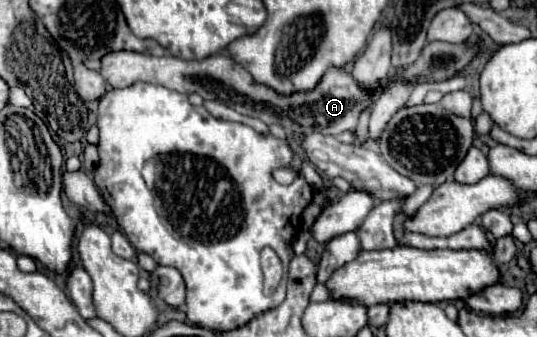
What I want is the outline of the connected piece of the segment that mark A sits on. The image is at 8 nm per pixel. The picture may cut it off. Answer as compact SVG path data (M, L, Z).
M112 52L102 58L102 70L100 74L106 78L106 82L112 88L126 88L138 80L160 84L170 90L192 94L198 92L204 100L218 100L234 110L238 110L244 116L258 118L264 124L278 124L290 132L298 134L332 134L338 136L346 130L354 130L358 124L358 118L362 110L370 108L374 100L386 90L380 86L378 90L362 90L352 78L352 72L342 70L326 70L322 76L322 82L310 94L278 94L276 90L270 90L268 86L262 86L260 82L254 82L252 74L242 68L234 58L226 56L224 52L218 52L214 56L204 58L202 62L186 62L174 56L150 56L140 52Z

